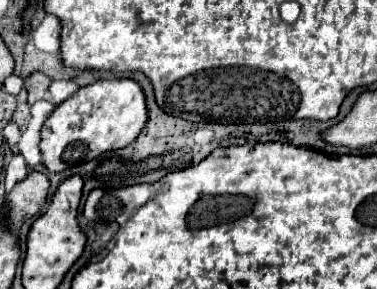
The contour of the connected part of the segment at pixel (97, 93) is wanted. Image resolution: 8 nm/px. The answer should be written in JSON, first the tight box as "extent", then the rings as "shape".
{"extent":[41,80,147,172],"shape":[[[97,80],[79,88],[61,102],[41,128],[41,162],[49,172],[61,172],[73,164],[93,160],[107,150],[119,150],[131,144],[147,122],[143,90],[135,80]]]}

